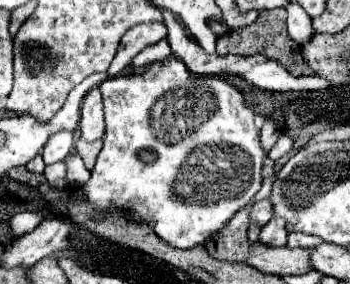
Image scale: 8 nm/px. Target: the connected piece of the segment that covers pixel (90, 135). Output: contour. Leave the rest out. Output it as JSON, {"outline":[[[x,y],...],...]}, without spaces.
{"outline":[[[92,89],[84,99],[80,129],[86,141],[96,141],[104,137],[104,111],[102,111],[102,95],[98,89]]]}

